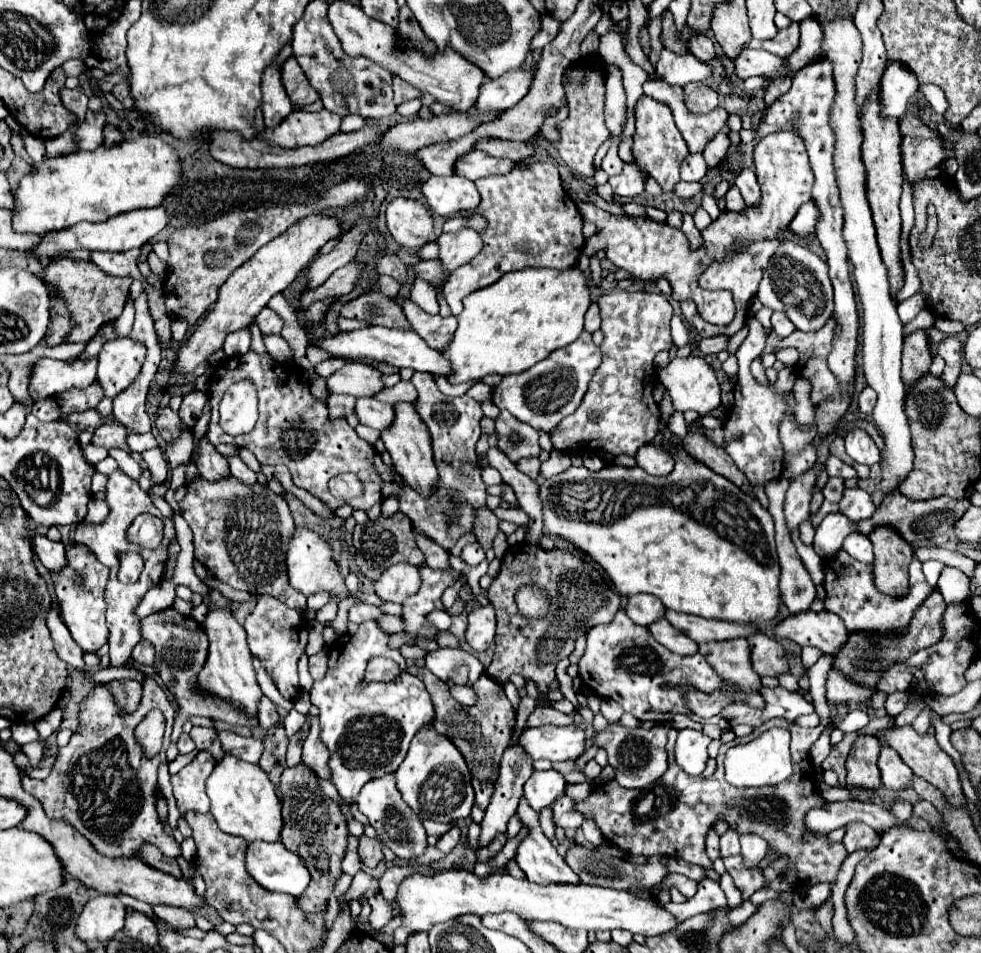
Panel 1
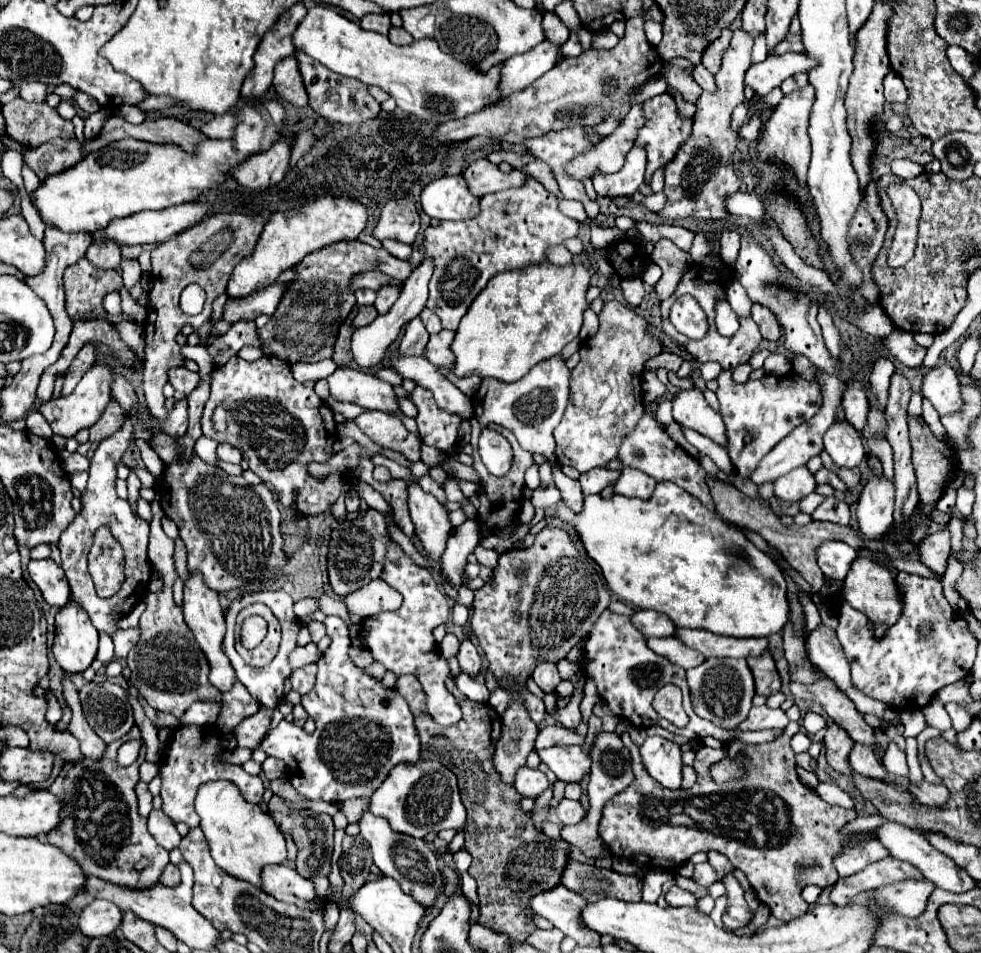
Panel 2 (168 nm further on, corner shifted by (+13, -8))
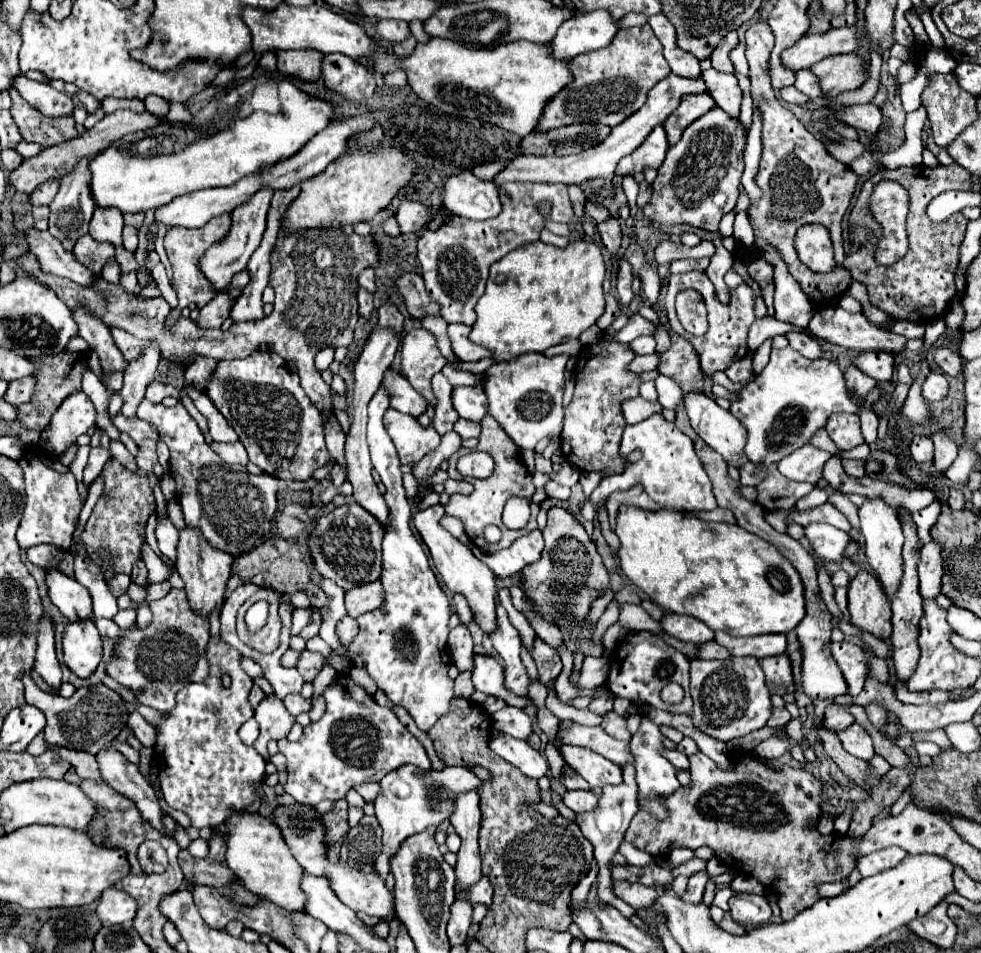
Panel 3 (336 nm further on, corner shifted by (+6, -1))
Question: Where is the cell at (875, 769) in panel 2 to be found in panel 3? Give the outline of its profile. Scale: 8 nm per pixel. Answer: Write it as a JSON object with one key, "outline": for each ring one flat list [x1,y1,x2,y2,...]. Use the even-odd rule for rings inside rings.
{"outline":[[853,722,851,726,839,730,837,736,839,736,843,748,849,754,853,754,853,756,857,756,861,760,871,760,875,756,875,750,873,750,873,744,871,744,871,736,865,732,865,728,861,724]]}

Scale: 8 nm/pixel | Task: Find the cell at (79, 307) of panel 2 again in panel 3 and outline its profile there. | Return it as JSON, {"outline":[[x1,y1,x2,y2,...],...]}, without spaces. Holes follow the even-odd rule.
{"outline":[[85,234,77,240,73,254,81,260,81,264,85,264,87,268,93,268,93,272,99,274,101,268,105,266,105,262,111,256,115,256,115,248,109,242,97,242,89,234]]}

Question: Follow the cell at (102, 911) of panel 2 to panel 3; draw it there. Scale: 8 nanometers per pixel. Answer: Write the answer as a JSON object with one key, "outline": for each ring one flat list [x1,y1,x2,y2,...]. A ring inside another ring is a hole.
{"outline":[[107,888,103,892,97,906,97,916,105,926,129,922,135,918,135,914,137,914,137,902,125,890]]}

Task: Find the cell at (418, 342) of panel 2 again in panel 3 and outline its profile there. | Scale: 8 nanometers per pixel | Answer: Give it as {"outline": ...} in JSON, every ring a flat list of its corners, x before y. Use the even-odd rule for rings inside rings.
{"outline":[[423,328,405,334,401,342,401,364,403,374,411,382,411,386,419,394,423,394,425,400,435,408,437,398,431,390,431,378,433,374,441,372,447,360,441,356,437,342,433,340,433,334,425,332]]}

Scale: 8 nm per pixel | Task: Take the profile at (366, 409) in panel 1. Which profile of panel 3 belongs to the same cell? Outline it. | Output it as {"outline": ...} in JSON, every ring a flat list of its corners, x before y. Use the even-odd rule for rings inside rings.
{"outline":[[395,408,385,412,385,430,397,448,401,464,417,464,441,440,433,426,423,428,417,418,405,416]]}

